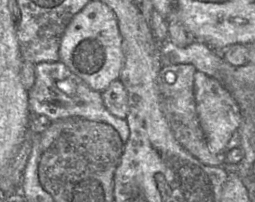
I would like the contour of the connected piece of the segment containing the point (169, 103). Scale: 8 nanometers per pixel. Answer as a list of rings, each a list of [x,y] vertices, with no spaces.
[[[191,64],[163,66],[159,73],[159,89],[164,116],[177,142],[193,157],[208,166],[222,166],[226,155],[214,155],[207,144],[196,112],[194,75],[196,68]]]

